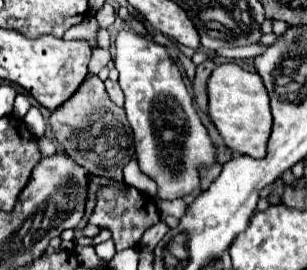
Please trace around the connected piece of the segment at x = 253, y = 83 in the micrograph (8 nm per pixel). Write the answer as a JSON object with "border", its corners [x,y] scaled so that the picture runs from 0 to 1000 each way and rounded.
{"border":[[[733,230],[707,244],[674,296],[681,356],[681,430],[713,481],[726,526],[772,570],[805,570],[824,585],[863,578],[863,541],[883,496],[883,400],[870,326],[837,267],[792,259],[765,230]]]}

